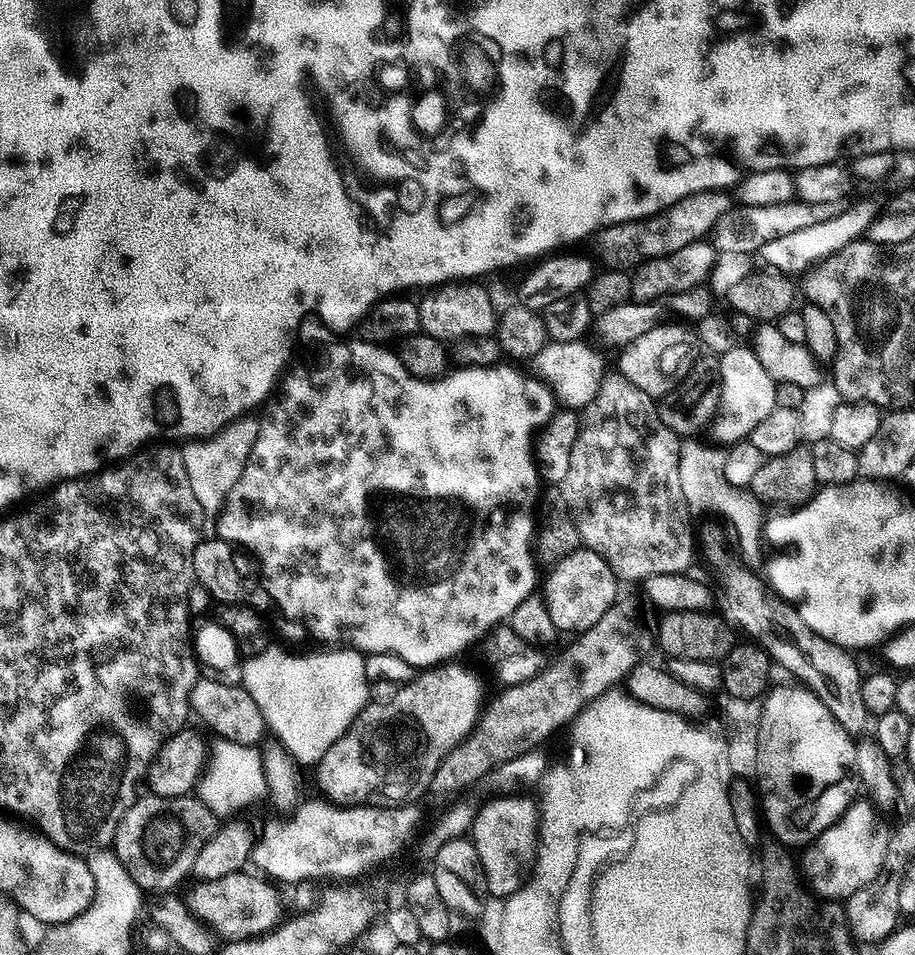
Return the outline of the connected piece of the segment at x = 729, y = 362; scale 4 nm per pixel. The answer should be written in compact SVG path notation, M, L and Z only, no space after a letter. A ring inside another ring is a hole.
M737 346L719 353L718 363L720 366L720 410L715 420L710 425L711 439L721 446L731 446L740 441L747 441L752 435L754 426L766 418L776 406L775 380L766 374L762 362L752 353L751 347Z

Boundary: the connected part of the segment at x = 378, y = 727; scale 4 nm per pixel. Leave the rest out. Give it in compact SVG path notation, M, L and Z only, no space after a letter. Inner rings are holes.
M445 662L435 668L423 669L413 675L407 684L399 685L395 697L390 698L389 703L376 705L369 702L365 705L344 736L338 738L315 765L316 780L325 792L321 793L331 803L395 808L411 805L416 802L412 800L431 789L438 766L446 754L450 754L450 750L458 747L472 732L486 700L479 678L466 665L456 663L460 662Z

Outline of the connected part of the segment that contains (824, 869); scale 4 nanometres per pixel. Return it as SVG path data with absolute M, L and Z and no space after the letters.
M863 798L853 800L852 805L844 811L838 820L835 820L824 833L815 837L812 843L803 849L802 875L808 887L825 901L847 901L848 896L854 894L854 890L862 890L862 886L874 882L876 875L884 868L883 859L886 858L890 828L880 821L880 816L876 813L877 805L871 799L868 800L863 800Z

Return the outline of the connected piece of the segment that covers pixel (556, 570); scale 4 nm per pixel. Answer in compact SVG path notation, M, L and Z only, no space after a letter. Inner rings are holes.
M583 546L575 548L573 552L566 554L566 558L562 558L557 564L551 565L549 572L552 573L549 574L545 586L543 583L542 594L550 610L550 618L554 621L557 633L572 632L568 634L579 634L585 632L587 628L594 626L594 622L598 622L598 618L602 618L602 614L606 614L606 610L610 610L617 603L617 574L611 563L605 560L603 556L599 556L594 550Z

